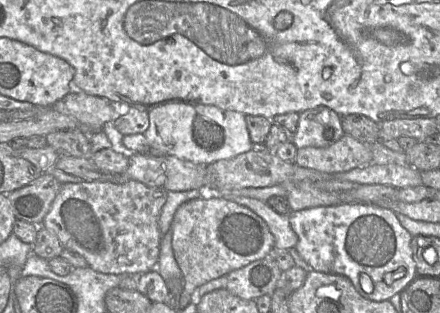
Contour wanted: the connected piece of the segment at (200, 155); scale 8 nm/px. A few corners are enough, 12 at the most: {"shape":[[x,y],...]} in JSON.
{"shape":[[171,102],[148,112],[149,146],[203,165],[213,156],[191,136],[192,104]]}

